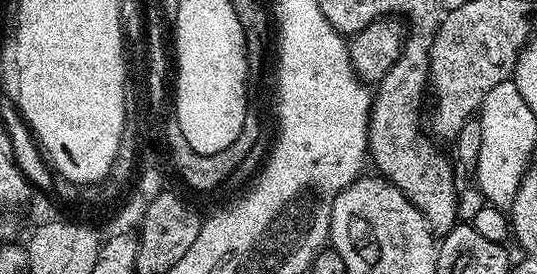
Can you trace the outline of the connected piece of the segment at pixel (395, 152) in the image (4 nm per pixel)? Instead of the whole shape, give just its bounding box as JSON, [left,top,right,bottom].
[367,27,461,234]

